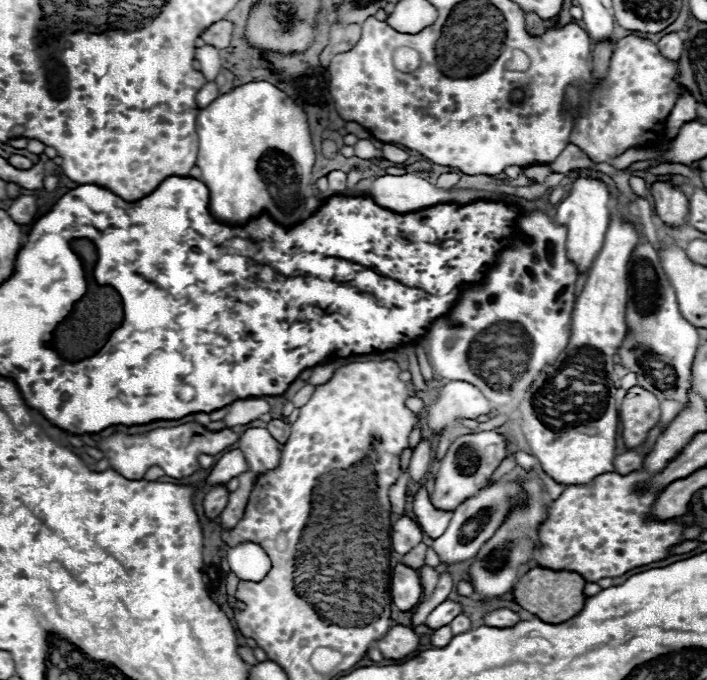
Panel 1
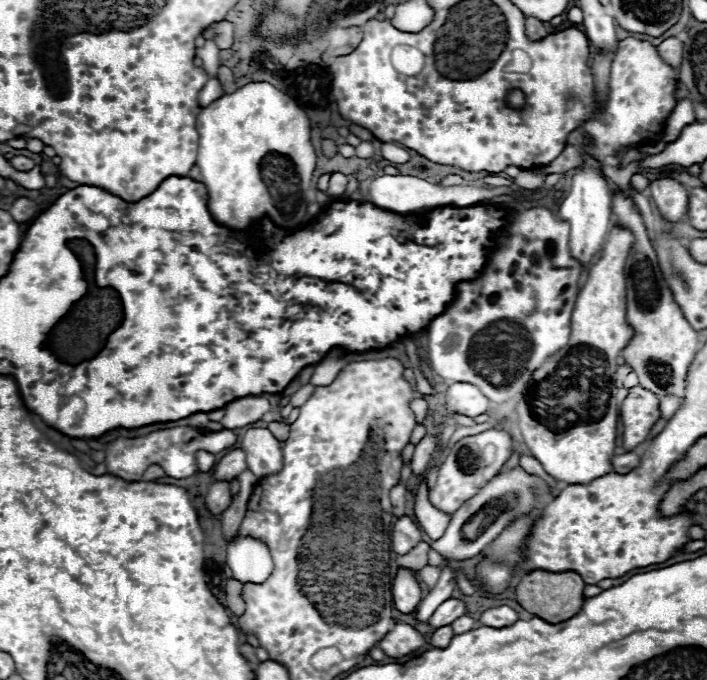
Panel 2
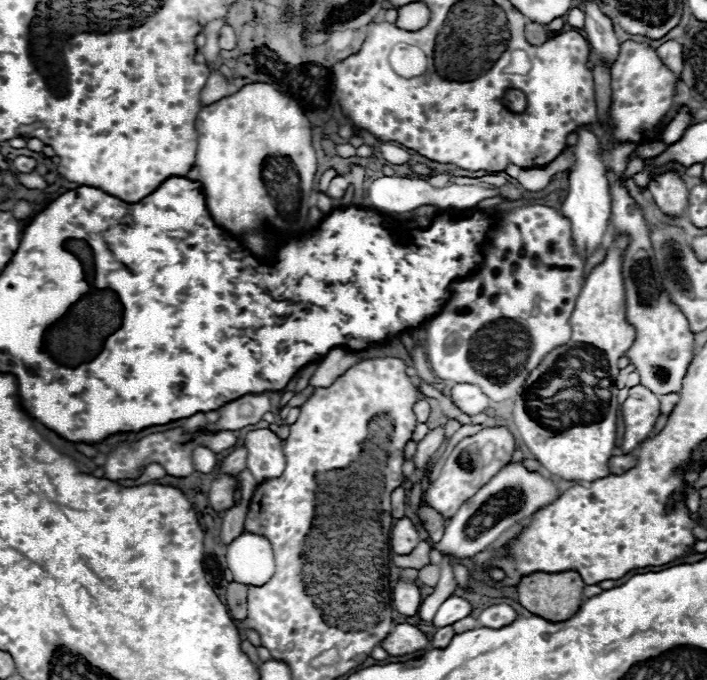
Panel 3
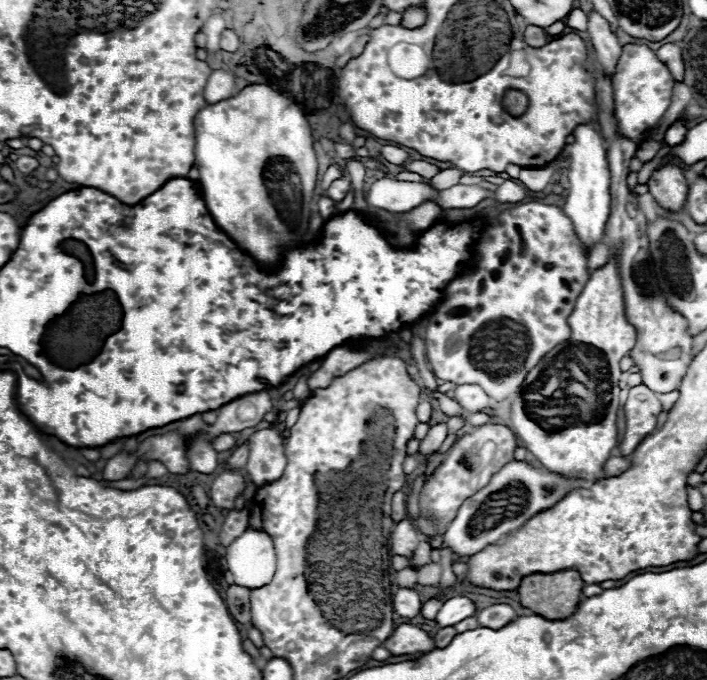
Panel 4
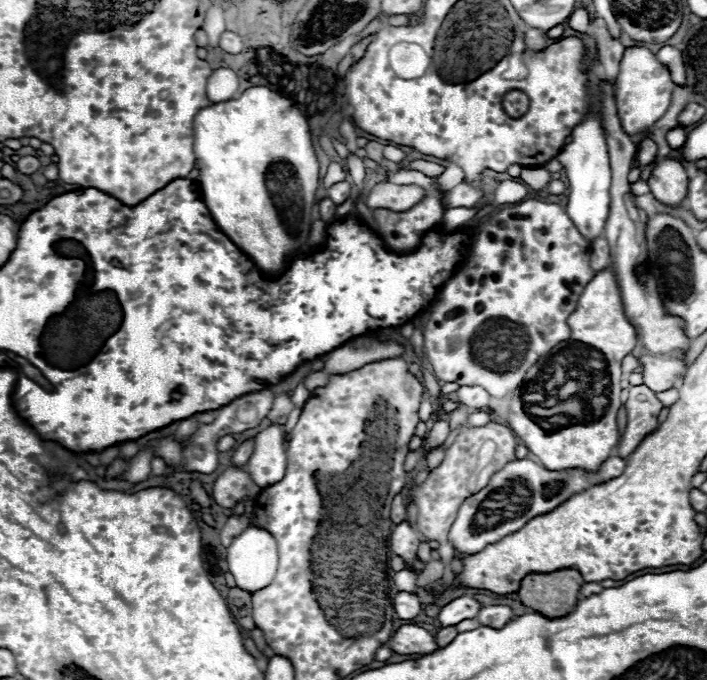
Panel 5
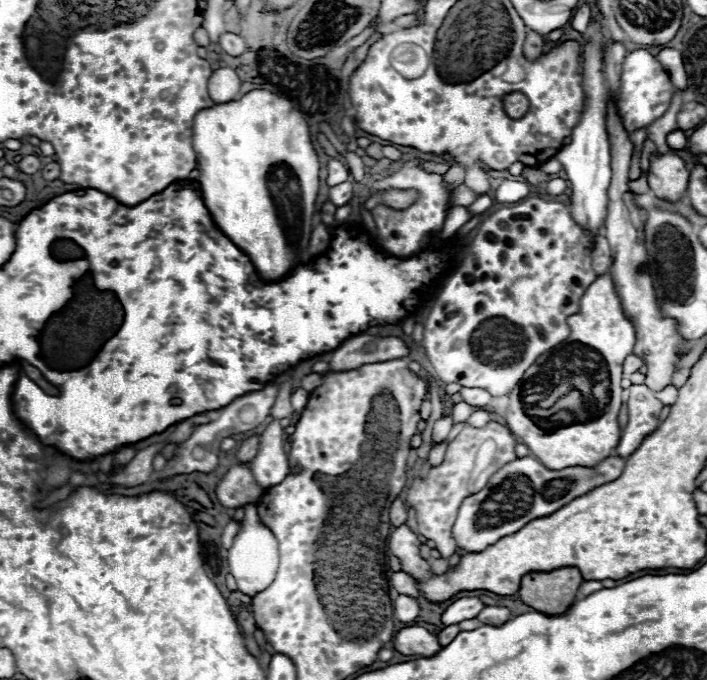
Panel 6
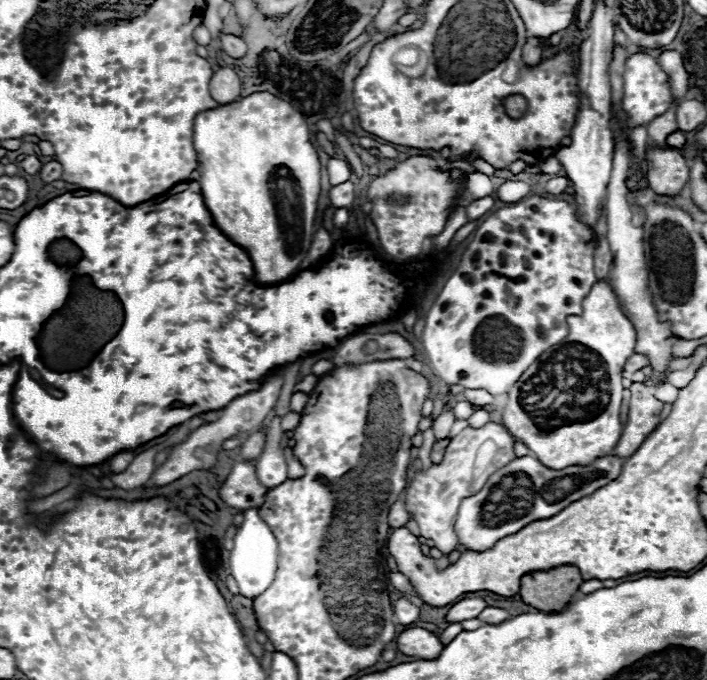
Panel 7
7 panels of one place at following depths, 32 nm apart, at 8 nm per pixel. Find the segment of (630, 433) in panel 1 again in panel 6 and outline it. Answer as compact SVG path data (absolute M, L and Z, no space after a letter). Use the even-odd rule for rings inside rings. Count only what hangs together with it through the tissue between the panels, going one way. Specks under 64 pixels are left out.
M638 384L630 386L628 424L622 430L620 442L616 446L618 456L628 458L642 444L642 440L658 428L660 410L662 410L662 402L656 400L650 388L638 386Z

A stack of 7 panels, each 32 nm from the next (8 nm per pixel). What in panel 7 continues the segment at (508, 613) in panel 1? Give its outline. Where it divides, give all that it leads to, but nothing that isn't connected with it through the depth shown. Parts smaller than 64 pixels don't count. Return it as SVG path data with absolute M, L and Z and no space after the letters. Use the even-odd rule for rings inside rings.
M488 606L486 610L482 610L482 614L478 616L478 620L482 620L484 624L500 624L500 622L504 622L504 620L508 620L510 616L508 616L508 612L506 610L502 610L502 608L492 608L492 606Z

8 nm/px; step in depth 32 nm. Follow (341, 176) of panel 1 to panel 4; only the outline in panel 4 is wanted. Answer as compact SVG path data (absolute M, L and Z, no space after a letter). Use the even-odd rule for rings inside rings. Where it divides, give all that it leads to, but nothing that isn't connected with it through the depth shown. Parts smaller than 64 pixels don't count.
M340 178L340 180L332 182L332 186L326 190L326 196L332 198L334 202L340 202L348 194L348 190L350 190L350 180L348 178Z

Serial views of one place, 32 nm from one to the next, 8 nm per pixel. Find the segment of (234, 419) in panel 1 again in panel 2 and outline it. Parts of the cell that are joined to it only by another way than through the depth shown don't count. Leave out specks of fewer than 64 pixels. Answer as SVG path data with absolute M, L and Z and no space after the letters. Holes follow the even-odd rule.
M244 396L226 404L222 410L224 410L224 418L220 420L222 428L234 430L258 422L270 410L270 402L266 396Z

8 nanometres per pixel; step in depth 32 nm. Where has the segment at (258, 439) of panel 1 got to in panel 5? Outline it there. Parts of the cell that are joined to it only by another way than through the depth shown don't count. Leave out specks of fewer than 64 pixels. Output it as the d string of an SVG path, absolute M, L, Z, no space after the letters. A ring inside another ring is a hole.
M270 424L266 430L256 434L254 454L246 464L246 470L260 488L280 482L286 474L284 438L280 424Z

